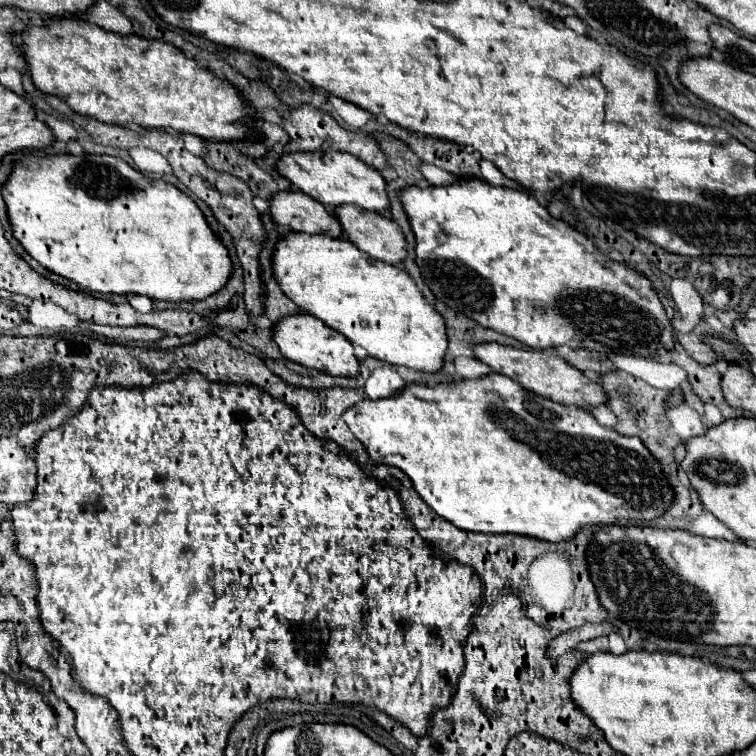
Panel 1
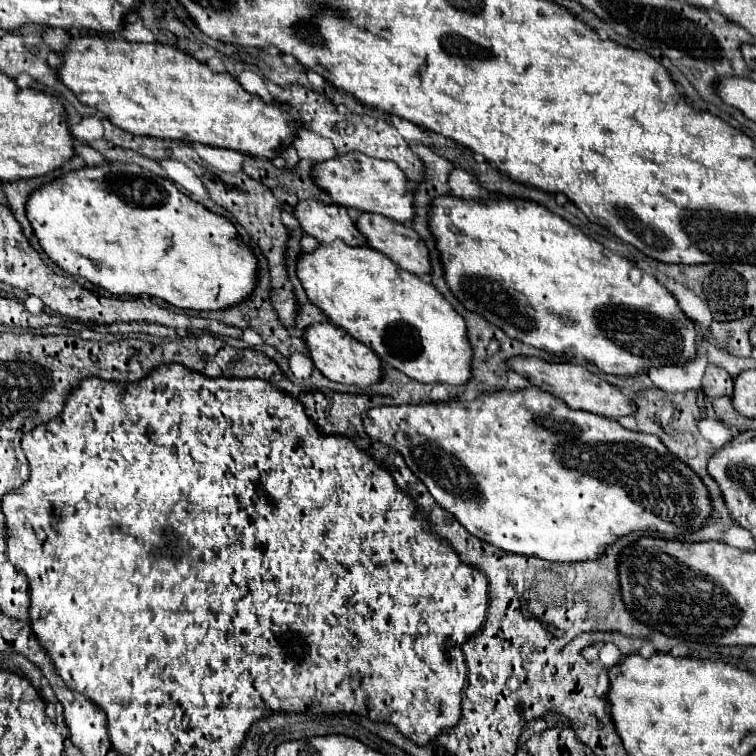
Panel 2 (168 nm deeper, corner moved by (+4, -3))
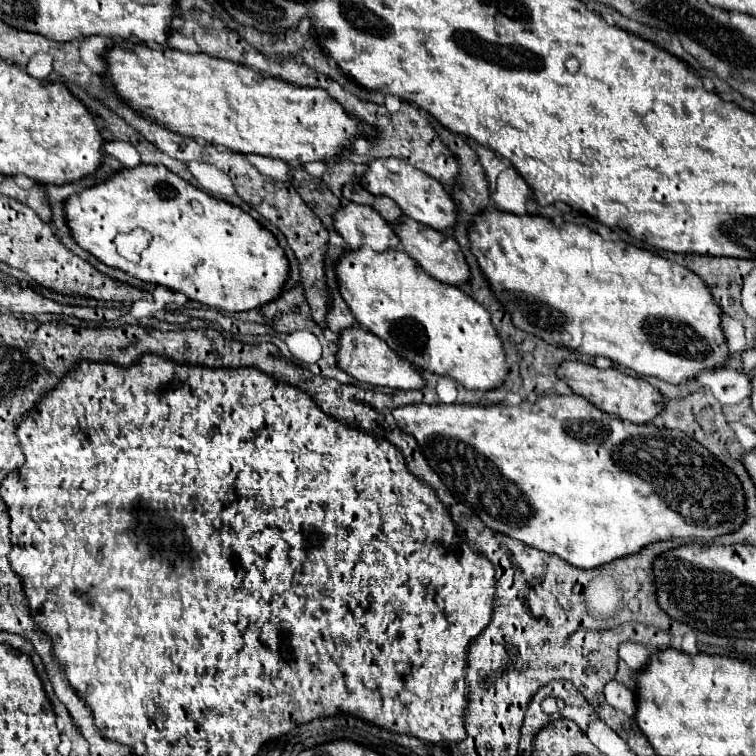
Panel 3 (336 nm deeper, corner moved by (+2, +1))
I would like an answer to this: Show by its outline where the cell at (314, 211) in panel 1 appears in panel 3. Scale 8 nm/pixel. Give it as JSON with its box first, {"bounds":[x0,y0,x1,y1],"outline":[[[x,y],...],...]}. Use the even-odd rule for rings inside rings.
{"bounds":[335,203,401,251],"outline":[[[347,203],[335,215],[337,233],[349,243],[351,249],[369,245],[375,251],[401,247],[391,223],[387,223],[373,207]]]}

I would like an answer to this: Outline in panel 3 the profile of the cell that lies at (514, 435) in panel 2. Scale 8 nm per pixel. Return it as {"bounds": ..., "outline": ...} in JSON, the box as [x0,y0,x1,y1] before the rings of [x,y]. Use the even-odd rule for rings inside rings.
{"bounds":[393,395,747,569],"outline":[[[541,395],[537,403],[523,401],[517,407],[507,407],[507,405],[479,407],[479,405],[459,405],[459,403],[451,403],[451,405],[415,403],[415,405],[397,407],[393,411],[393,417],[405,433],[409,433],[417,439],[429,465],[437,471],[437,475],[449,487],[453,497],[457,501],[473,507],[473,511],[481,517],[481,521],[487,527],[491,527],[493,531],[499,531],[503,535],[509,535],[509,537],[521,541],[529,547],[559,555],[563,561],[567,561],[569,565],[579,567],[579,569],[601,567],[601,565],[611,563],[615,559],[635,555],[637,551],[641,551],[643,547],[647,547],[651,543],[667,541],[673,537],[679,537],[679,539],[693,537],[693,539],[705,539],[705,541],[715,539],[719,535],[727,535],[727,533],[741,529],[743,521],[747,519],[745,491],[743,491],[741,481],[737,479],[737,475],[729,467],[725,467],[725,463],[719,463],[719,459],[711,451],[701,447],[701,443],[697,443],[695,439],[691,439],[683,431],[671,431],[667,427],[655,427],[653,423],[639,427],[635,423],[607,415],[579,395]]]}

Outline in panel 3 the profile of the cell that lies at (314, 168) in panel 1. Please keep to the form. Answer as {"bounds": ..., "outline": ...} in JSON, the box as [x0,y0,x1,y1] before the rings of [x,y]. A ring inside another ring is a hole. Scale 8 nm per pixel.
{"bounds":[361,157,457,231],"outline":[[[391,157],[371,161],[367,173],[361,177],[361,185],[375,195],[391,197],[407,217],[419,223],[425,223],[439,231],[453,231],[453,227],[457,225],[457,207],[453,203],[451,193],[437,179],[425,175],[423,171],[417,171],[415,167],[411,167],[401,159]]]}

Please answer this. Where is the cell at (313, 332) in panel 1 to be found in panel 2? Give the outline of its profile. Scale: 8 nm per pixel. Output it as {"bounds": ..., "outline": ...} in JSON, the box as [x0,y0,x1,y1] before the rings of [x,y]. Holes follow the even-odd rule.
{"bounds":[303,323,381,387],"outline":[[[315,323],[305,329],[303,341],[307,343],[309,357],[327,379],[345,383],[345,385],[359,385],[359,387],[369,387],[371,383],[381,379],[381,361],[379,357],[363,343],[355,341],[347,331],[333,323]]]}

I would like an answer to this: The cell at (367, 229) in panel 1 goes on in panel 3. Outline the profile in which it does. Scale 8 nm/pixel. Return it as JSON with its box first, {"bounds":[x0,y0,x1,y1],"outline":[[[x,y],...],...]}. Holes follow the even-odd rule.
{"bounds":[393,217,471,287],"outline":[[[403,217],[399,225],[393,225],[395,227],[395,233],[397,237],[401,239],[401,245],[405,249],[405,253],[409,253],[413,259],[417,259],[417,263],[423,267],[425,273],[433,275],[435,279],[447,283],[447,285],[457,285],[457,287],[463,287],[463,285],[469,285],[471,281],[471,269],[465,261],[465,255],[459,247],[459,243],[443,233],[443,231],[437,231],[433,227],[425,227],[423,223],[417,223],[409,217]]]}

